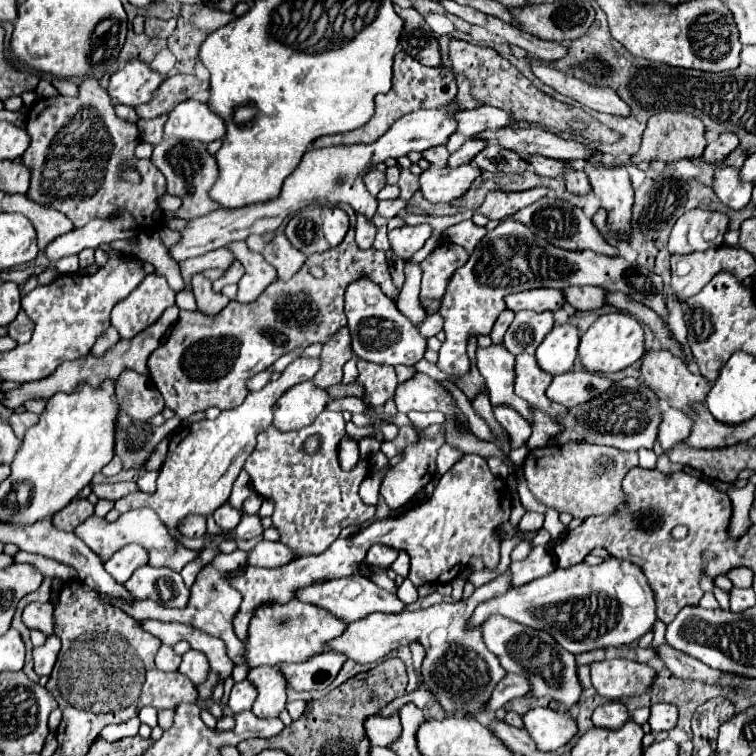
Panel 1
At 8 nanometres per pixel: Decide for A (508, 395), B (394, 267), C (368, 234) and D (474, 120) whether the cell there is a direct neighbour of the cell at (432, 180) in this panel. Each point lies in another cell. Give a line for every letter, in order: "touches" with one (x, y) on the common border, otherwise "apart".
A: apart
B: apart
C: apart
D: apart

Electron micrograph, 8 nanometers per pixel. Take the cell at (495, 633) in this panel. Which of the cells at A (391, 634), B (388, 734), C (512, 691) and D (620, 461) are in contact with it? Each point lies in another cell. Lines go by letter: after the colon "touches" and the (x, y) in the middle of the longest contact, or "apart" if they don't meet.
A: touches (492, 651)
B: apart
C: touches (524, 676)
D: apart

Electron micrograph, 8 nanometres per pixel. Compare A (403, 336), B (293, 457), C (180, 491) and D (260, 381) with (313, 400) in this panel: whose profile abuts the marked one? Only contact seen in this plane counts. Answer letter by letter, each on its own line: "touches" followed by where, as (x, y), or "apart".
A: apart
B: touches (290, 431)
C: touches (284, 393)
D: apart

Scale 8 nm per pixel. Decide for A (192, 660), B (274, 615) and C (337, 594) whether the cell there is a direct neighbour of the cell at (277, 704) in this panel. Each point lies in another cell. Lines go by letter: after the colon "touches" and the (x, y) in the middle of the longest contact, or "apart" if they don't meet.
A: apart
B: touches (262, 665)
C: apart

